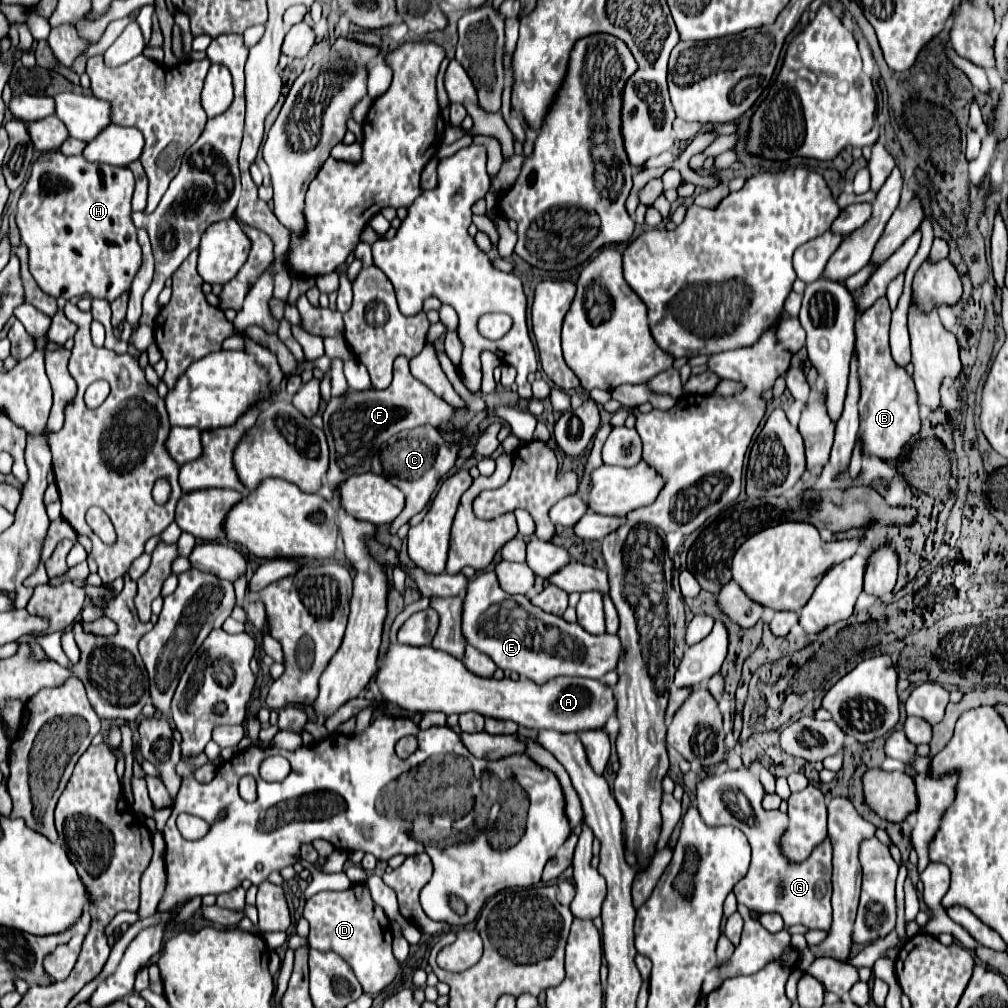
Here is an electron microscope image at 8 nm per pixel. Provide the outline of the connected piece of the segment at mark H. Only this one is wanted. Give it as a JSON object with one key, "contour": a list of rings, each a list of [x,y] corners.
{"contour":[[[60,151],[40,155],[30,179],[22,191],[16,211],[16,225],[22,243],[28,247],[28,267],[38,287],[52,295],[64,297],[100,297],[114,301],[120,291],[128,291],[140,267],[142,251],[136,241],[136,227],[130,219],[130,199],[134,191],[134,175],[128,167],[112,167],[106,163],[90,163],[82,155],[64,157]]]}

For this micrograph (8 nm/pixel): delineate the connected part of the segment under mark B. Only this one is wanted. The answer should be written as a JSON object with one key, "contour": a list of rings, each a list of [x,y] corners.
{"contour":[[[880,297],[856,321],[856,355],[860,367],[860,437],[864,451],[880,459],[898,459],[906,445],[920,433],[918,401],[912,377],[894,363],[888,345],[890,307],[888,299]]]}

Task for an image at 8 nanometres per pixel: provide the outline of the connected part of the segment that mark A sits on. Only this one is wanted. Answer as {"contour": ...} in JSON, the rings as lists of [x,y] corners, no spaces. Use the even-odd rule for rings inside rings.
{"contour":[[[390,643],[386,655],[382,657],[380,669],[376,673],[376,685],[382,697],[406,711],[412,713],[424,713],[424,711],[442,711],[446,715],[452,713],[466,713],[476,711],[484,717],[494,719],[512,719],[514,723],[528,727],[528,729],[554,729],[564,733],[578,733],[588,729],[600,729],[606,725],[610,715],[614,715],[616,701],[612,699],[612,689],[606,687],[602,681],[596,679],[582,679],[582,677],[554,677],[546,681],[544,685],[536,685],[532,679],[480,679],[478,675],[468,673],[464,663],[452,655],[444,655],[444,651],[438,651],[434,647],[412,647],[412,645],[400,645]]]}

